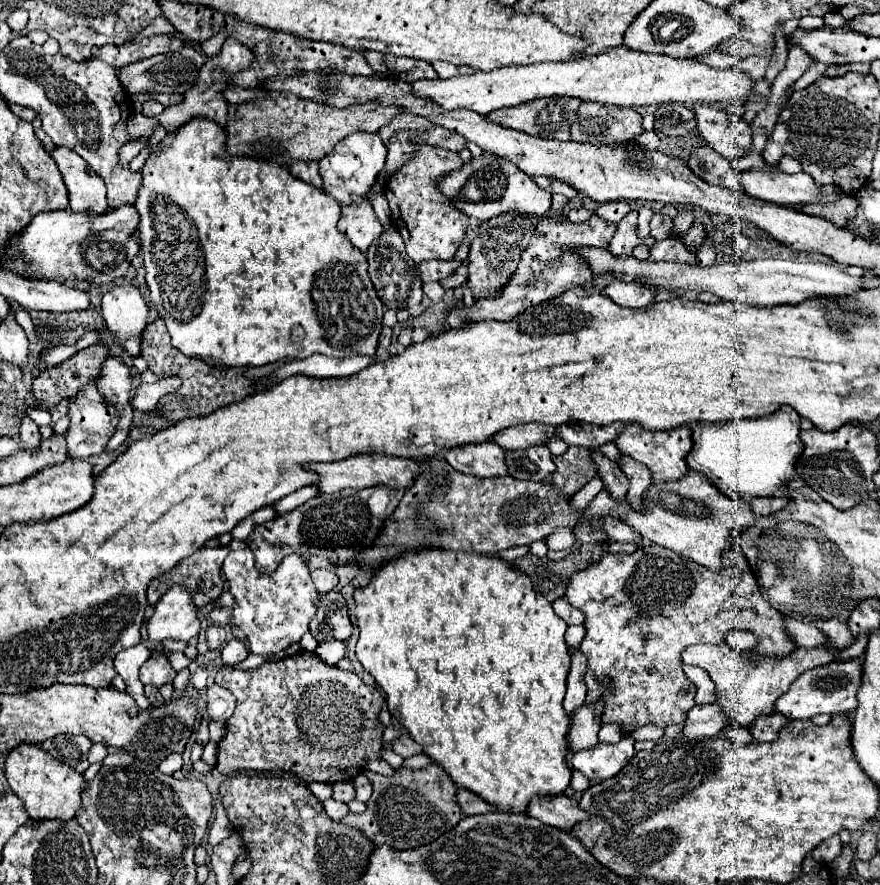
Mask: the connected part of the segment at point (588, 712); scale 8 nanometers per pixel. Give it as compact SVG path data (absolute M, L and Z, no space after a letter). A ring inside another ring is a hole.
M600 703L592 707L580 707L580 711L572 713L572 723L568 731L568 751L576 753L582 749L592 749L598 745L600 731Z

